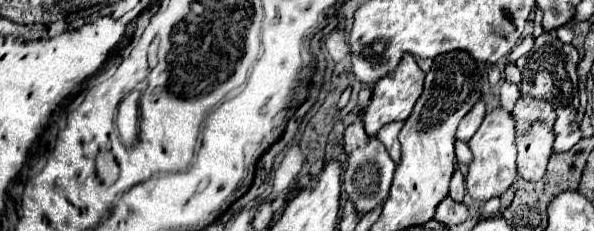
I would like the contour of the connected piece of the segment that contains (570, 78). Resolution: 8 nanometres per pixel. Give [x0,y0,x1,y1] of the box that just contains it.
[516,32,578,102]

